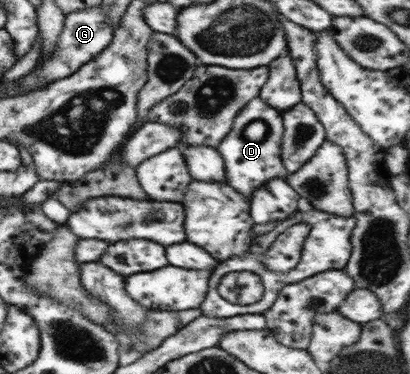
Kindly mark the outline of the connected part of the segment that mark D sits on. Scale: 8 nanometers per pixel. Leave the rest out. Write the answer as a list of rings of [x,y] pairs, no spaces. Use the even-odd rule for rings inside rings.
[[[259,97],[249,101],[242,111],[236,114],[232,129],[217,147],[224,160],[226,184],[234,187],[238,193],[250,197],[262,183],[270,179],[284,179],[289,174],[281,156],[282,125],[283,117],[280,111],[276,111]]]

